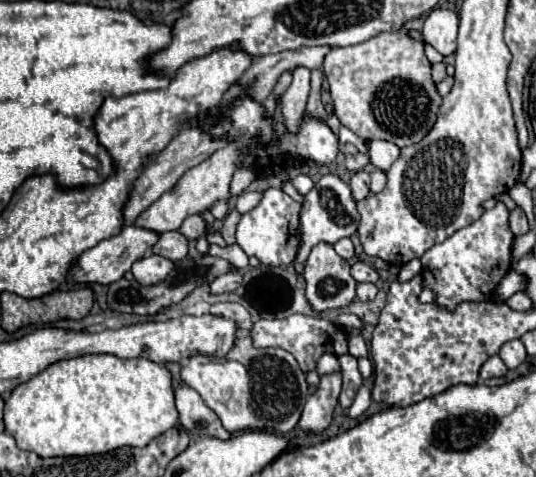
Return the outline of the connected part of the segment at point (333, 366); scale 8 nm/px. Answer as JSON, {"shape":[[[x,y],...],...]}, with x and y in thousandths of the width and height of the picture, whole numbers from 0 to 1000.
{"shape":[[[603,744],[591,761],[591,782],[595,790],[603,786],[614,786],[614,782],[629,782],[632,778],[632,757],[625,744]]]}

